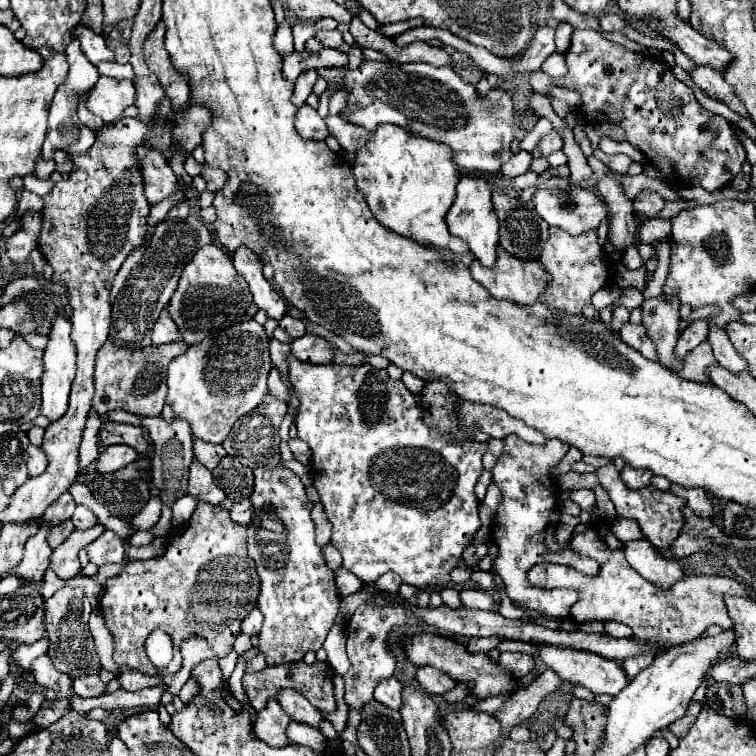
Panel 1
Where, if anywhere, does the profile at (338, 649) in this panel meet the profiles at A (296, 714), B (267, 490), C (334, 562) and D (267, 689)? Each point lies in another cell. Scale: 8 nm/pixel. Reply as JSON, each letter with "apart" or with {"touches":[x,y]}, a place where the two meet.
{"A":"apart","B":{"touches":[326,635]},"C":"apart","D":{"touches":[331,666]}}

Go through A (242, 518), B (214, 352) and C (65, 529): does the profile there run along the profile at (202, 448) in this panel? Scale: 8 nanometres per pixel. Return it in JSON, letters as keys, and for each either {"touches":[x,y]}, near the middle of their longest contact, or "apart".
{"A":"apart","B":{"touches":[206,441]},"C":"apart"}

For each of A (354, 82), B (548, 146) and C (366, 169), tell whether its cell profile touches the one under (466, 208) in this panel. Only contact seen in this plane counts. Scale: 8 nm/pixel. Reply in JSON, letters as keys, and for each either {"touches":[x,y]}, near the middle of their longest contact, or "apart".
{"A":{"touches":[475,174]},"B":"apart","C":{"touches":[447,213]}}

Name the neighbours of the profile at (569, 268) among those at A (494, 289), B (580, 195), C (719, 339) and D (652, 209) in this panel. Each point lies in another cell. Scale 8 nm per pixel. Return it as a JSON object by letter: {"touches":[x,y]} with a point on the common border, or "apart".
{"A":{"touches":[548,277]},"B":{"touches":[569,232]},"C":"apart","D":"apart"}

